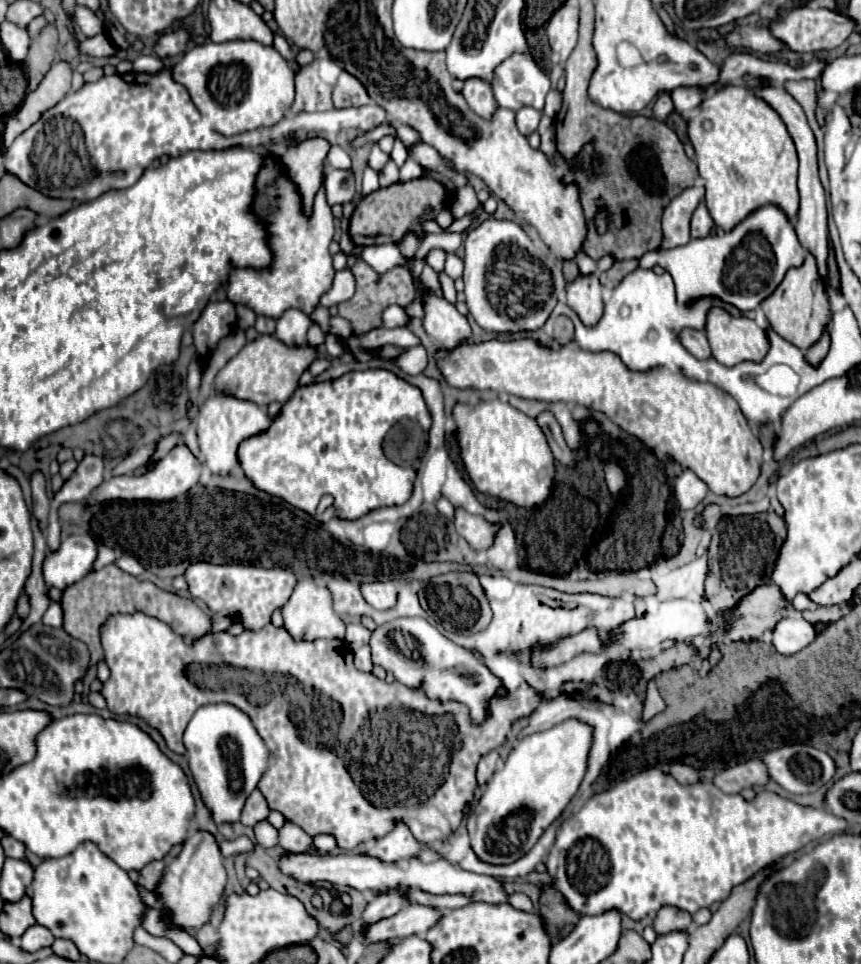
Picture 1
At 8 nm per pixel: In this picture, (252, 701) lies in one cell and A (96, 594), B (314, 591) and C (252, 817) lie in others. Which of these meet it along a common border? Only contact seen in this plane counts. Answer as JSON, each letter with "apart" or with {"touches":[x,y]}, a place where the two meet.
{"A":{"touches":[150,617]},"B":{"touches":[306,640]},"C":{"touches":[264,798]}}

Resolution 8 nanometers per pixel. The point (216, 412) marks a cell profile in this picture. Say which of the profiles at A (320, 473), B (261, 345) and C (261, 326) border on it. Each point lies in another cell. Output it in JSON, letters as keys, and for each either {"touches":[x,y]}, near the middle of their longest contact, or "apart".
{"A":{"touches":[246,439]},"B":{"touches":[240,399]},"C":"apart"}

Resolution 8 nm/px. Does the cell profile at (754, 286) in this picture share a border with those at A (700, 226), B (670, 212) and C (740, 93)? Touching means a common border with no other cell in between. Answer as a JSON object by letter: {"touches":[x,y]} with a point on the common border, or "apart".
{"A":{"touches":[703,237]},"B":{"touches":[671,247]},"C":{"touches":[754,211]}}

